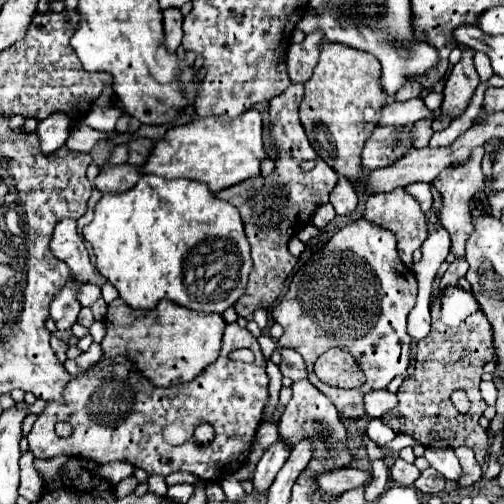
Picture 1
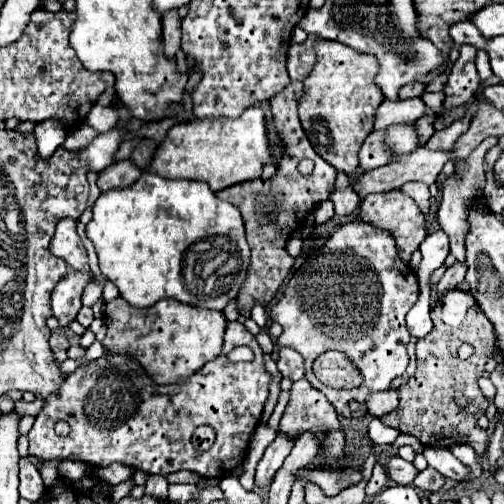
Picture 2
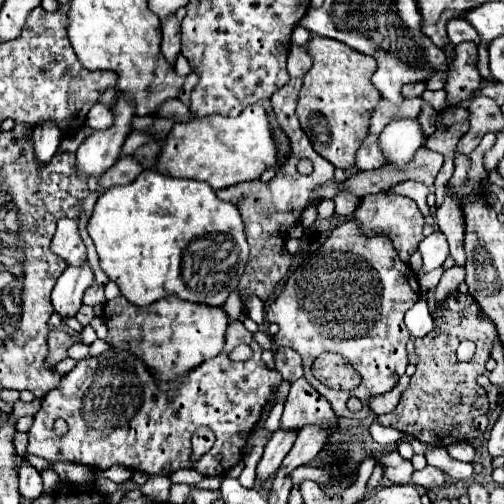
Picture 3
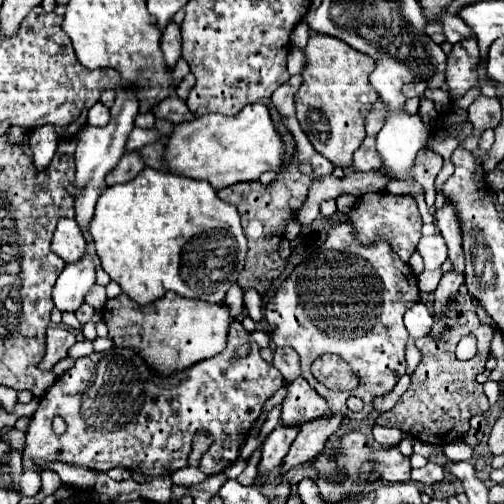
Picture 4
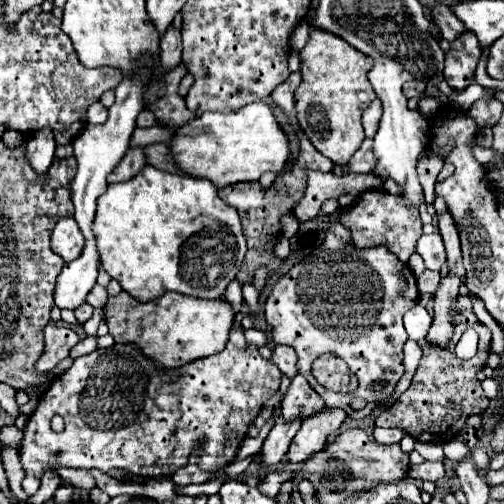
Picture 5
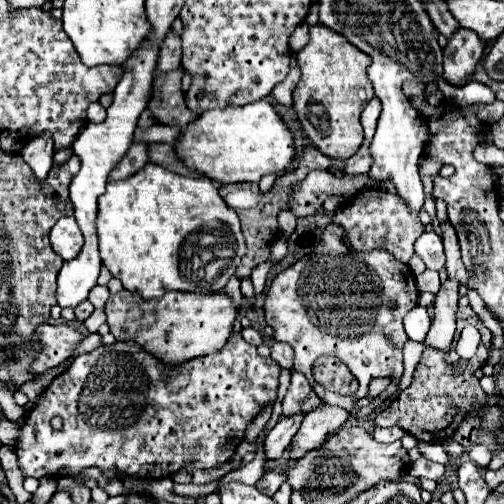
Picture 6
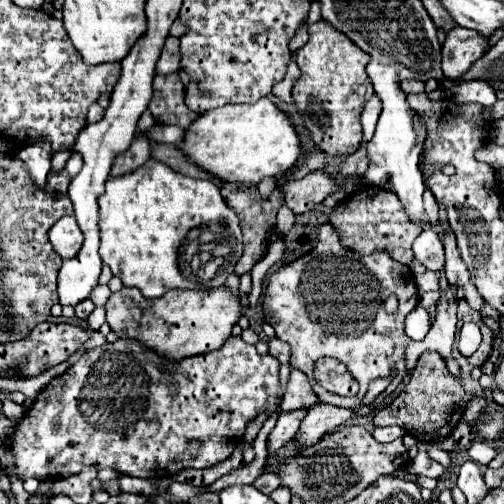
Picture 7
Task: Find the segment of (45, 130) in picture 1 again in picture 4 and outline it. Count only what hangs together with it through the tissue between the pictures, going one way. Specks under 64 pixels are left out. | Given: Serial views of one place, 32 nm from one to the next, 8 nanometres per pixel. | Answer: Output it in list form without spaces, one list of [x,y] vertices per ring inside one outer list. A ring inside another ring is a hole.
[[[38,128],[36,132],[32,132],[30,136],[30,152],[32,152],[32,162],[36,166],[36,170],[46,170],[54,150],[56,150],[58,142],[56,142],[56,132],[54,128]]]

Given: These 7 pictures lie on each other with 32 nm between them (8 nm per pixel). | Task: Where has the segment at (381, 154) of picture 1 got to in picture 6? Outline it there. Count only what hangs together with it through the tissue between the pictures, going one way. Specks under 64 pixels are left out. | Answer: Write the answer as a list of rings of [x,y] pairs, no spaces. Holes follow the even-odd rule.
[[[364,142],[358,148],[358,152],[346,160],[342,172],[344,174],[366,174],[370,164],[372,164],[372,158],[370,158],[370,152],[368,152],[368,142]]]

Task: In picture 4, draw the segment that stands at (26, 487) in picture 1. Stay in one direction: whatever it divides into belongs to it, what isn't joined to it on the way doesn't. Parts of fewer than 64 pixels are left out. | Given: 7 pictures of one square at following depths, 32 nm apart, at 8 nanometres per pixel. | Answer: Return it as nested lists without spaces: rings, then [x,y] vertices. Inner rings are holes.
[[[24,470],[22,478],[20,478],[20,490],[22,490],[24,496],[34,496],[34,494],[38,494],[38,490],[40,490],[40,474],[36,474],[36,472],[26,472],[26,470]]]

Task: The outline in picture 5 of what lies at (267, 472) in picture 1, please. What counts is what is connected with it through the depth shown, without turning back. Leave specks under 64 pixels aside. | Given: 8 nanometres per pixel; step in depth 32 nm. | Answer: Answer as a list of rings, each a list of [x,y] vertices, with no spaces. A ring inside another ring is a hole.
[[[296,418],[296,420],[282,420],[270,430],[268,438],[262,444],[264,466],[272,466],[272,464],[276,464],[276,462],[280,462],[284,458],[292,438],[296,436],[296,432],[300,428],[300,422],[302,422],[300,418]]]

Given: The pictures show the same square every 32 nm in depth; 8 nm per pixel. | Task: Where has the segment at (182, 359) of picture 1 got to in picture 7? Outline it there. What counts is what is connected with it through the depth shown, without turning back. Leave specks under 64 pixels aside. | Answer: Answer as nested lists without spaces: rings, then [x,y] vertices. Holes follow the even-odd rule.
[[[226,286],[212,290],[168,290],[160,298],[140,298],[138,288],[122,288],[110,296],[106,304],[106,320],[118,338],[136,338],[148,348],[182,360],[184,356],[196,356],[220,348],[230,336],[234,324],[242,316],[240,298]]]

